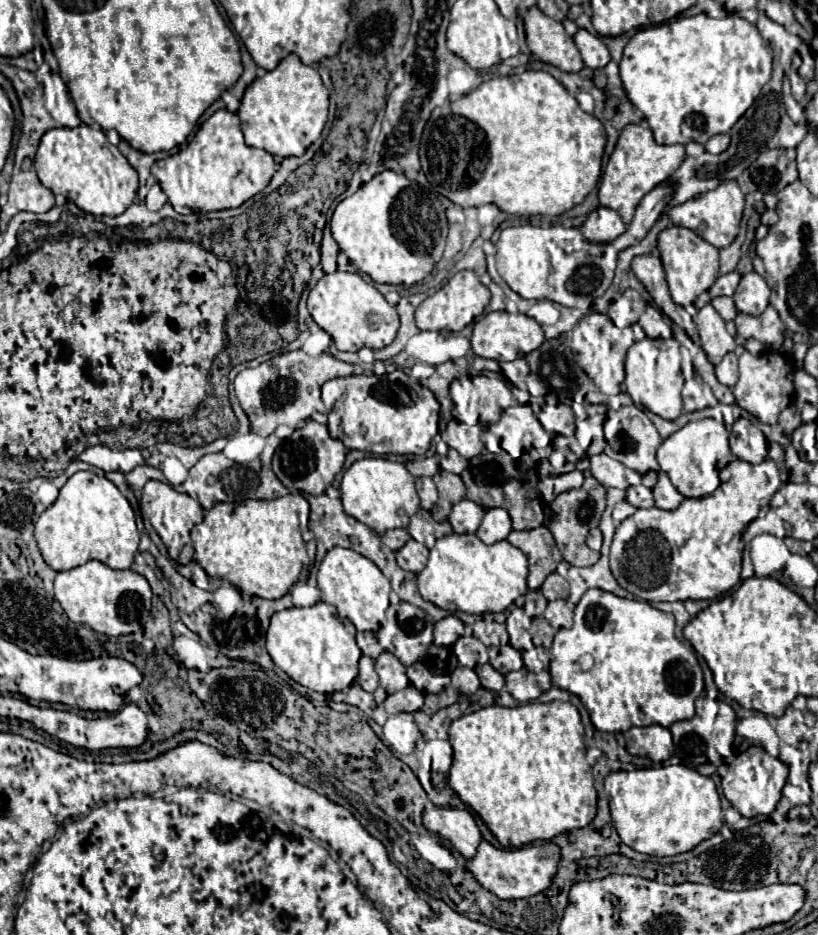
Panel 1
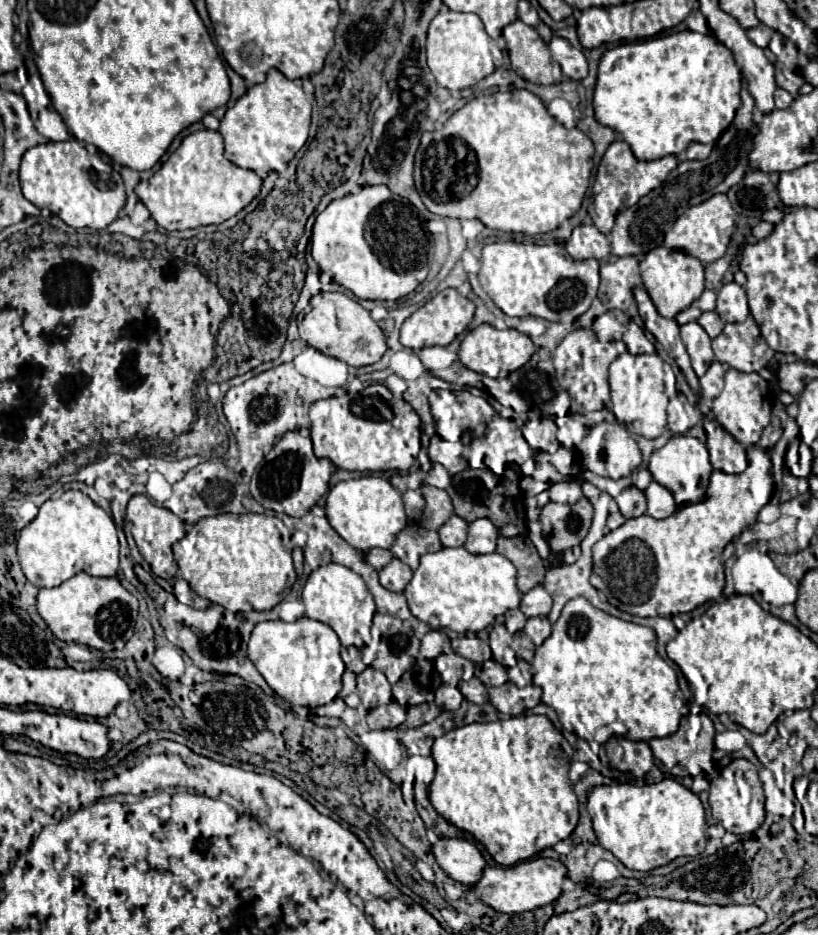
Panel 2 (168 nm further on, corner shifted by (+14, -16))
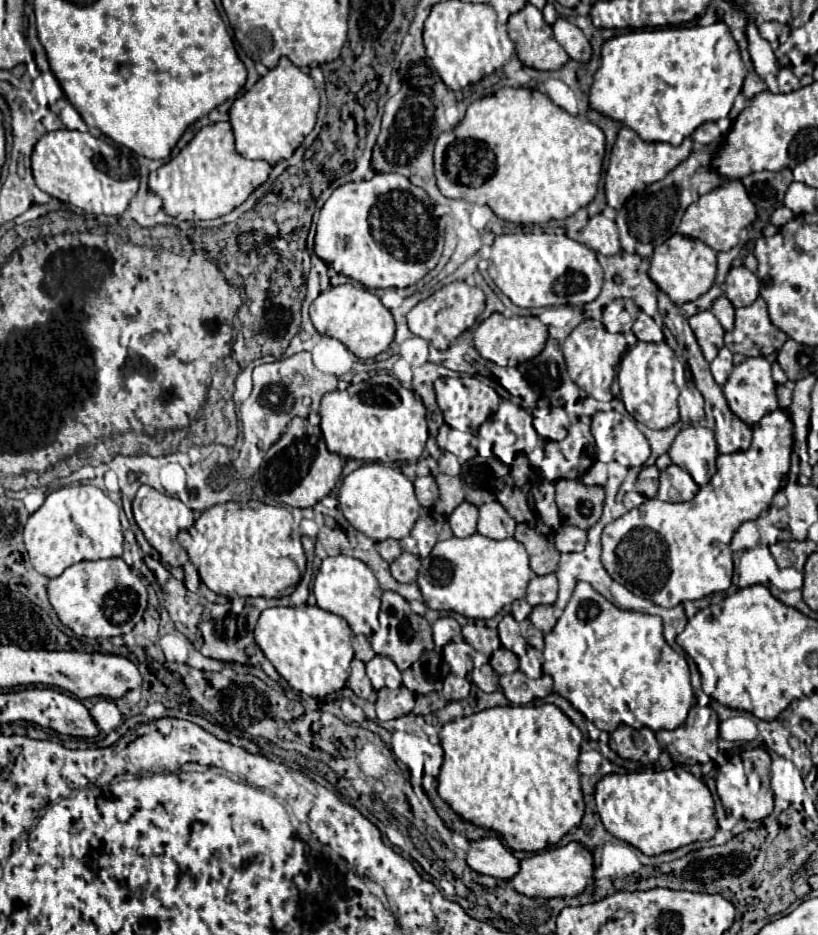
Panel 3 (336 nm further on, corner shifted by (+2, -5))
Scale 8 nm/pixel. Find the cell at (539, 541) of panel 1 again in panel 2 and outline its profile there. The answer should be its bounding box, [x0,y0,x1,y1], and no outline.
[497,536,545,594]

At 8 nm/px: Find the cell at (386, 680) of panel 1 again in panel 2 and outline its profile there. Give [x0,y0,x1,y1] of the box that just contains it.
[357,668,393,710]

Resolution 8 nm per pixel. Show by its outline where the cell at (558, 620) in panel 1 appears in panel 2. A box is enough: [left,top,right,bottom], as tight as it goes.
[523,616,551,646]

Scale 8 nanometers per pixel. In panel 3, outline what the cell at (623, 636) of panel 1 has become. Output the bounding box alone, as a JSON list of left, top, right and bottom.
[543,583,695,733]

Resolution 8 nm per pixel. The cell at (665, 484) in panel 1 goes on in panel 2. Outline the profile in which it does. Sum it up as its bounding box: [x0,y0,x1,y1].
[645,482,677,520]

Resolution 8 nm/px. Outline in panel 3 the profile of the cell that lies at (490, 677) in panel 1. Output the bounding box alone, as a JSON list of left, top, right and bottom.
[471,665,499,693]

